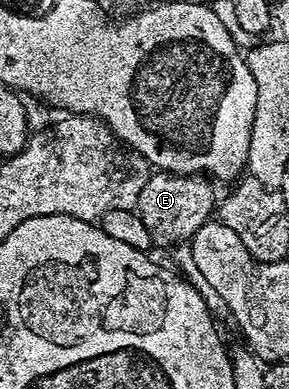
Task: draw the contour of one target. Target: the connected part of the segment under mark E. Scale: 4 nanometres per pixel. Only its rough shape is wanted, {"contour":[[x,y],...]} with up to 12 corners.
{"contour":[[153,171],[136,200],[153,245],[184,246],[213,219],[204,174]]}

